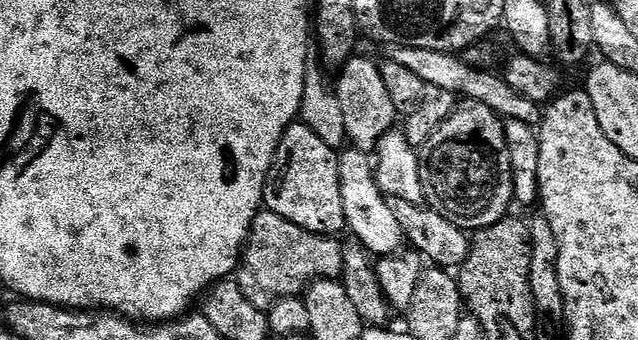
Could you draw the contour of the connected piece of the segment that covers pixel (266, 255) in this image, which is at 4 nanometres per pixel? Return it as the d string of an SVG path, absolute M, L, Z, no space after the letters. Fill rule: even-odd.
M262 209L251 222L251 231L236 267L235 281L253 306L266 311L275 299L302 295L308 284L319 278L338 279L343 271L344 247L338 242L328 235L310 233L272 210Z

